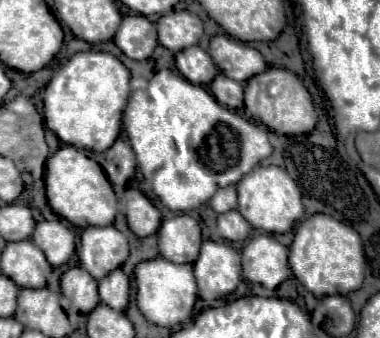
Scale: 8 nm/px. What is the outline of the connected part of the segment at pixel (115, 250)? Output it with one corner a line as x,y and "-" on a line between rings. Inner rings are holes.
88,226
80,236
80,266
102,280
128,258
128,240
114,226

